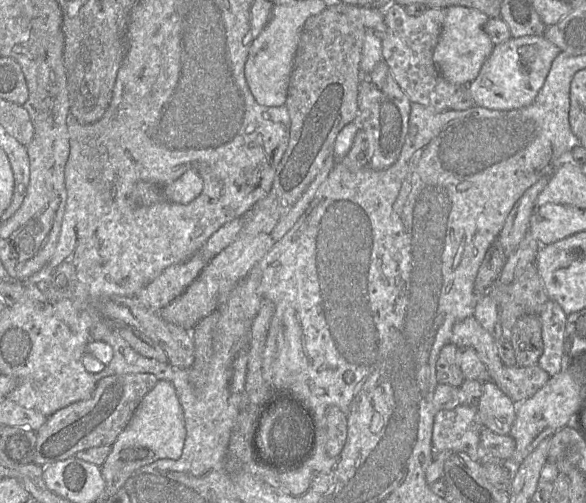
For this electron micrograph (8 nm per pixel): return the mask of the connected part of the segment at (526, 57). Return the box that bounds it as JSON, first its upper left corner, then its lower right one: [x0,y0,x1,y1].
[467,35,560,110]

